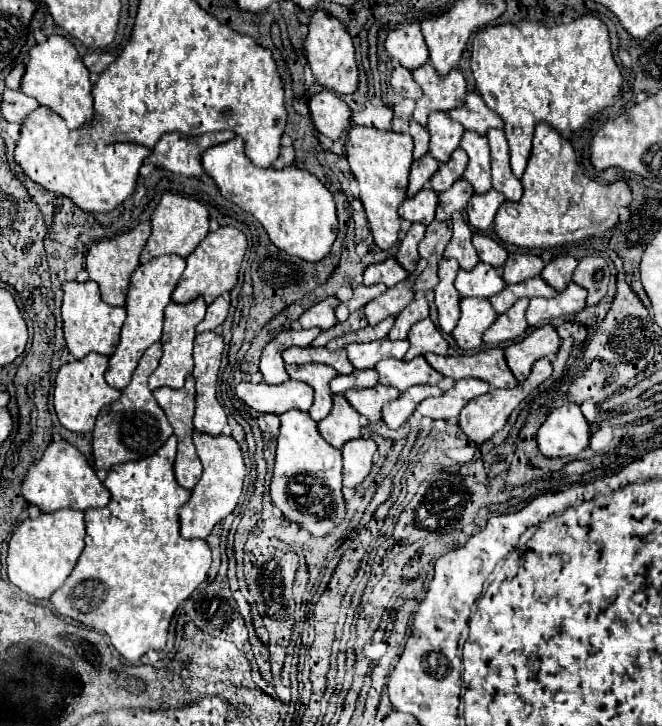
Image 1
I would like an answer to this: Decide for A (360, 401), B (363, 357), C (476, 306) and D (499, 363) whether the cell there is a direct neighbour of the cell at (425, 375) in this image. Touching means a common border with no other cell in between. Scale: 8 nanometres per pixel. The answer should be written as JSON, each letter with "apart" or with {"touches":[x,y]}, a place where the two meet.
{"A":{"touches":[390,386]},"B":{"touches":[390,358]},"C":"apart","D":{"touches":[433,367]}}

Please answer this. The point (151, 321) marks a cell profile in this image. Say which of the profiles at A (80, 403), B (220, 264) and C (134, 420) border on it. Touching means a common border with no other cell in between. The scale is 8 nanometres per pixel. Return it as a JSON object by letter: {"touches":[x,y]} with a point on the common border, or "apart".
{"A":{"touches":[105,378]},"B":{"touches":[179,281]},"C":{"touches":[138,363]}}

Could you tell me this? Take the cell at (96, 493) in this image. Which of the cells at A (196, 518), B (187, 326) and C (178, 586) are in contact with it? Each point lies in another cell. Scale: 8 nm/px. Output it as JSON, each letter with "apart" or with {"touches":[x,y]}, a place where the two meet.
{"A":"apart","B":"apart","C":{"touches":[109,498]}}

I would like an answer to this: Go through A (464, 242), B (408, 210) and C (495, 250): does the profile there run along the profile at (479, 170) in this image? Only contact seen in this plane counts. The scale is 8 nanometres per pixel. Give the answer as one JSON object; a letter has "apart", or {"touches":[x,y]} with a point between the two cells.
{"A":"apart","B":"apart","C":"apart"}

